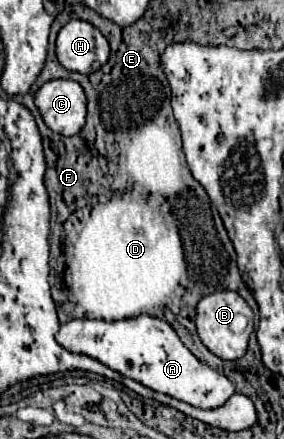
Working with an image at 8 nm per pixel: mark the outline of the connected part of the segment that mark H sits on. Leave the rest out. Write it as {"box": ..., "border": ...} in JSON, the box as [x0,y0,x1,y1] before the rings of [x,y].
{"box":[57,19,109,75],"border":[[[73,19],[57,35],[57,59],[65,69],[89,75],[109,61],[109,43],[91,23]]]}

